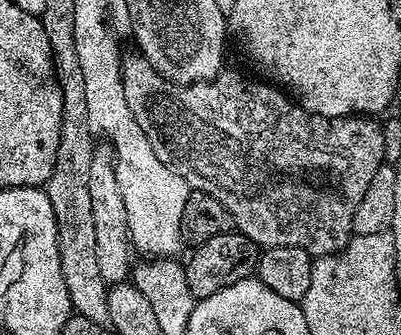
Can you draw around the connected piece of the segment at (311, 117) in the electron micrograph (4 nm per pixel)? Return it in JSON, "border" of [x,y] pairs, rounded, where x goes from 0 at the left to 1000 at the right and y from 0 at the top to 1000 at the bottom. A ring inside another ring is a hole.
{"border":[[[352,155],[317,158],[304,176],[304,260],[309,293],[329,322],[334,352],[359,382],[359,406],[369,406],[369,430],[379,430],[379,454],[399,466],[411,496],[429,496],[434,510],[456,531],[476,570],[496,567],[511,579],[539,585],[569,633],[579,633],[579,657],[591,696],[618,704],[646,734],[726,734],[758,740],[786,773],[860,746],[883,699],[883,636],[898,621],[898,597],[908,597],[908,573],[918,573],[918,549],[928,549],[928,525],[938,525],[938,501],[958,490],[958,406],[950,373],[923,346],[865,346],[858,352],[818,352],[805,340],[778,340],[761,319],[726,299],[701,266],[666,242],[641,245],[633,233],[611,233],[594,209],[556,206],[554,218],[519,245],[481,245],[476,257],[449,257],[444,248],[399,227],[379,191]]]}

